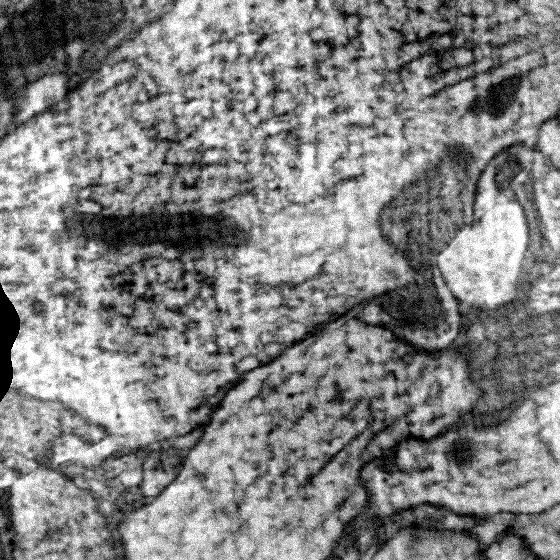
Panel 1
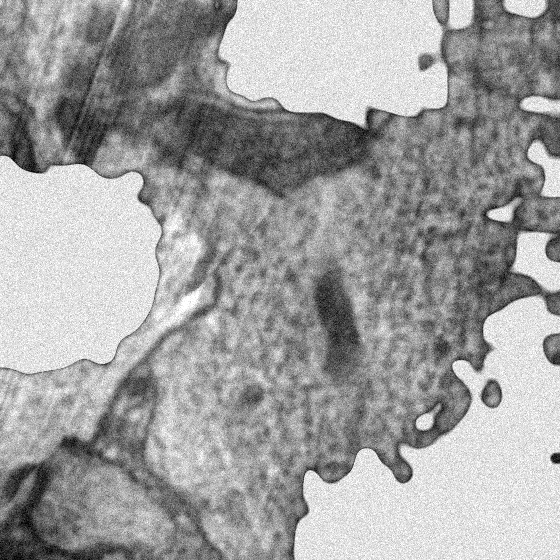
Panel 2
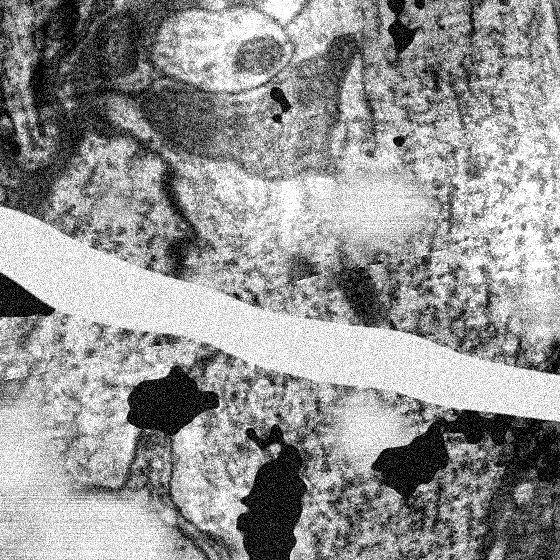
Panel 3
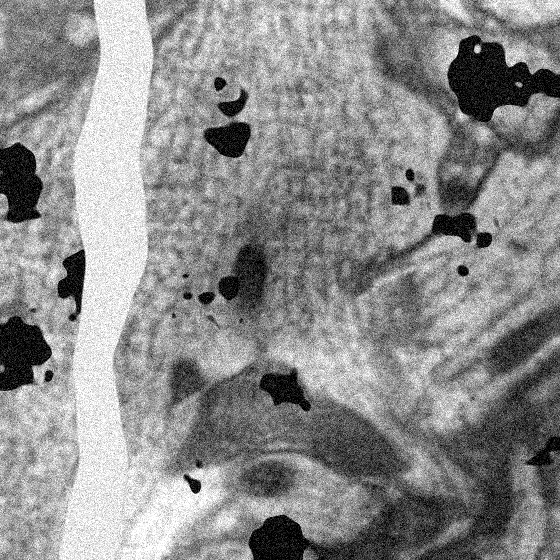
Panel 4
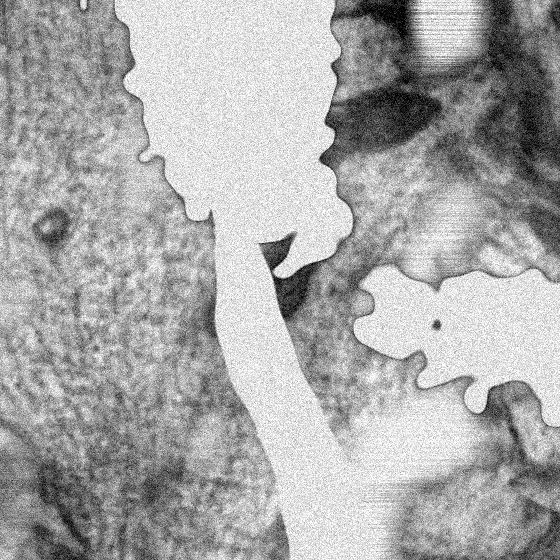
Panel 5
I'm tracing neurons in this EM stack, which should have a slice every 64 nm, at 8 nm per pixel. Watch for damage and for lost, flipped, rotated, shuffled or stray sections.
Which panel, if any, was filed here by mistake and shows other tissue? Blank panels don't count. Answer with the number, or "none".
none

